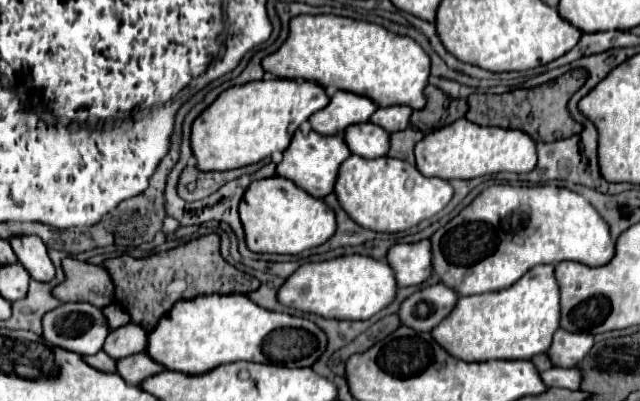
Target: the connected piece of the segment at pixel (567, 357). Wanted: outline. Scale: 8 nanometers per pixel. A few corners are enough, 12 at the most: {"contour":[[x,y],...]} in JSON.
{"contour":[[557,329],[547,349],[555,367],[575,367],[593,337]]}

